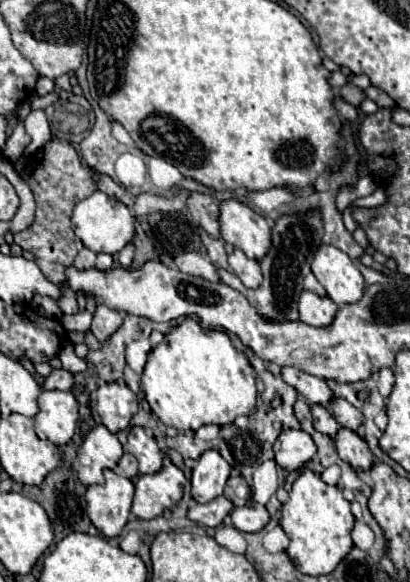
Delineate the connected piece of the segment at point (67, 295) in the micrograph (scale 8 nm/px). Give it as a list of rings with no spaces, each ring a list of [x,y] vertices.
[[[61,290],[61,298],[57,300],[59,302],[59,308],[63,314],[77,314],[79,308],[77,308],[77,300],[75,300],[75,292],[73,290]]]

